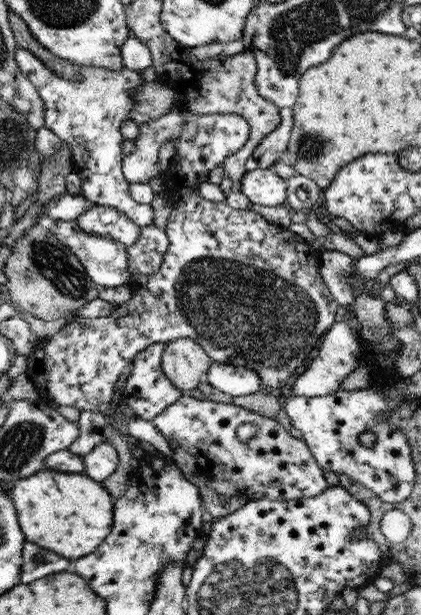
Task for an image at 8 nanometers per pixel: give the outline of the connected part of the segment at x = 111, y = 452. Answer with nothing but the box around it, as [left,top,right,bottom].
[83,439,121,483]

